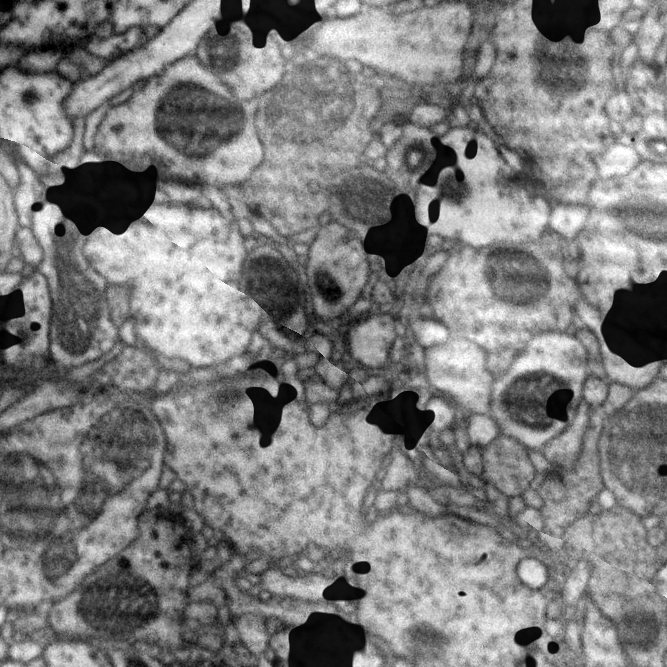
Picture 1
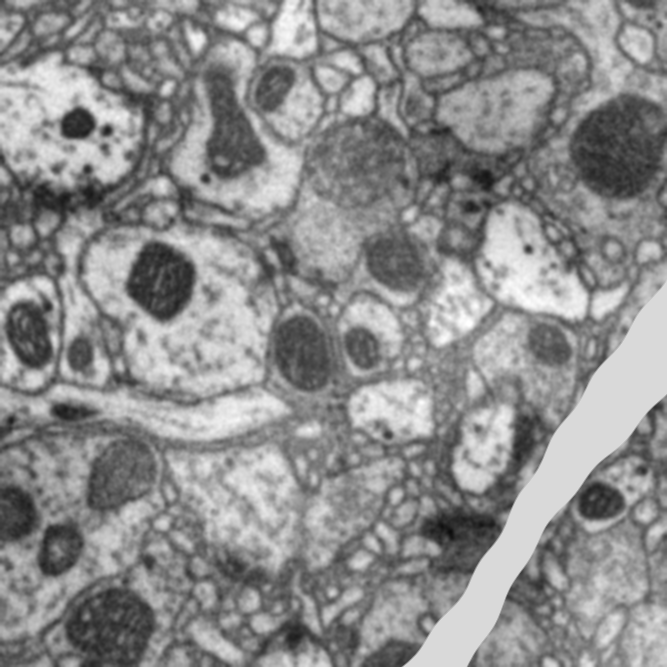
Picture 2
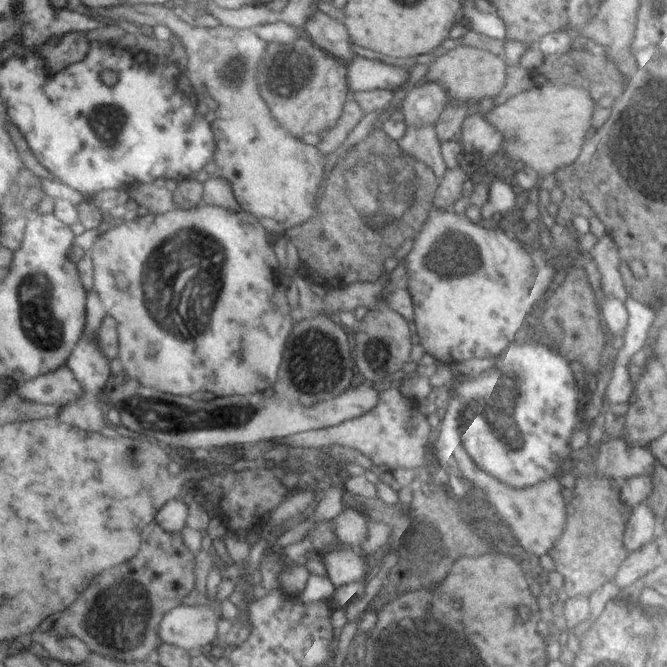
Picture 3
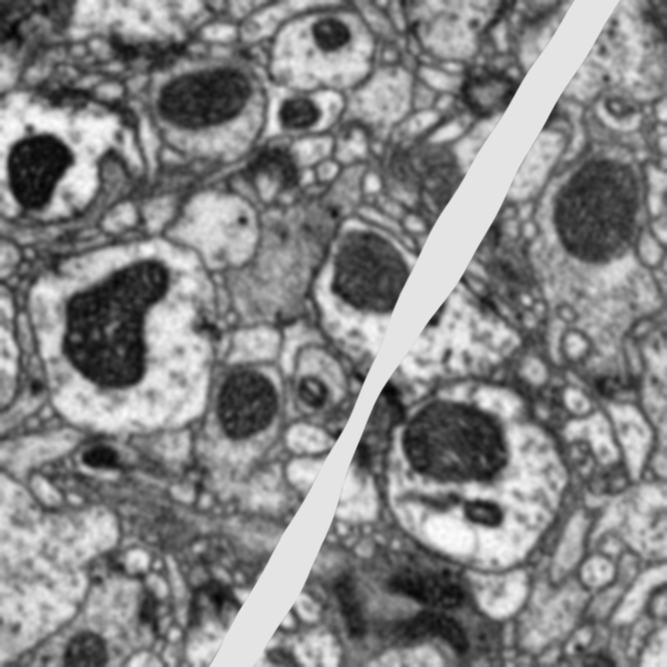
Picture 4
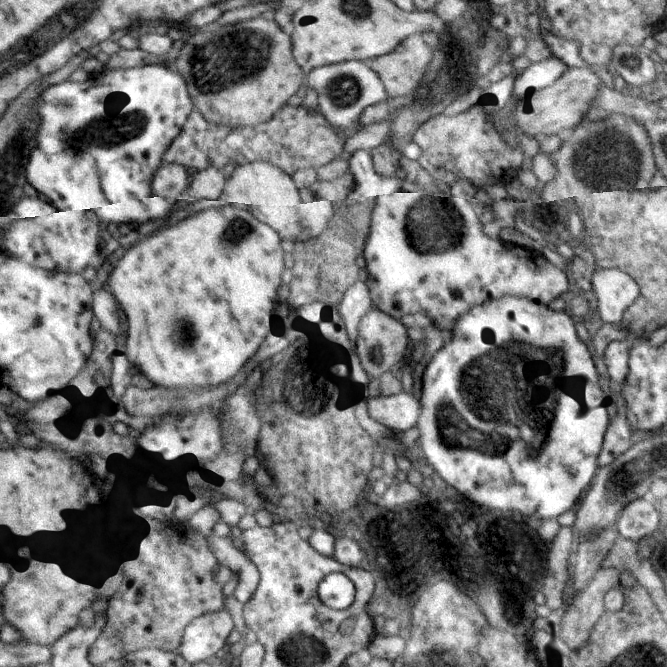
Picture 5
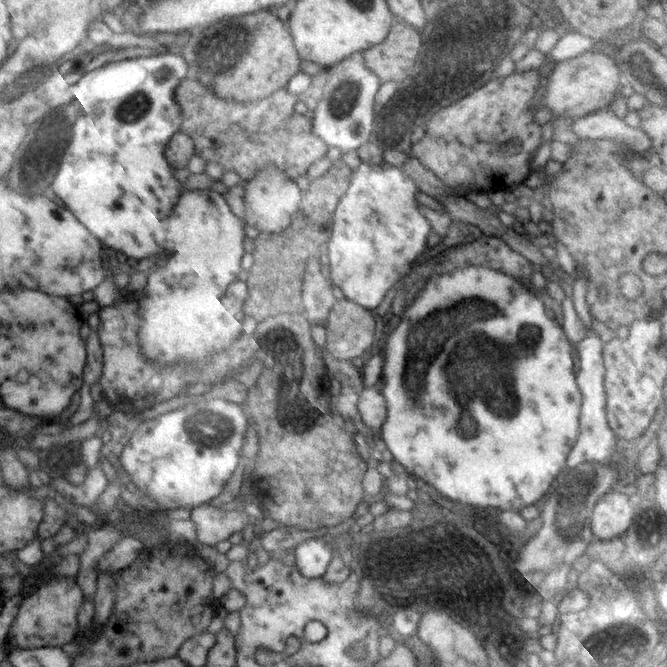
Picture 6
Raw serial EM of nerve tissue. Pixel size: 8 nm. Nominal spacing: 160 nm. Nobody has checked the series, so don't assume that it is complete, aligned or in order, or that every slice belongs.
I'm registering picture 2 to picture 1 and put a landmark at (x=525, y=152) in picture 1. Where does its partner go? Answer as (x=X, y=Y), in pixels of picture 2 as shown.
(x=569, y=227)

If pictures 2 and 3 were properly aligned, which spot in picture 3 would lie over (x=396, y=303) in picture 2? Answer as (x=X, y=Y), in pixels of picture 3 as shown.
(x=410, y=308)

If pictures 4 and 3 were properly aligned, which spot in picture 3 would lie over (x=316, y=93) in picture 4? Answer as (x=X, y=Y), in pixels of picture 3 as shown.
(x=391, y=61)

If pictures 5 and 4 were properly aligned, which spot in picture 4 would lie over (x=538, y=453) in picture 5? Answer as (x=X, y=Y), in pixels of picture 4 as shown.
(x=492, y=512)

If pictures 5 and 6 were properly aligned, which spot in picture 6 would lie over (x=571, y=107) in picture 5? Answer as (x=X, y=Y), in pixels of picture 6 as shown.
(x=573, y=92)

